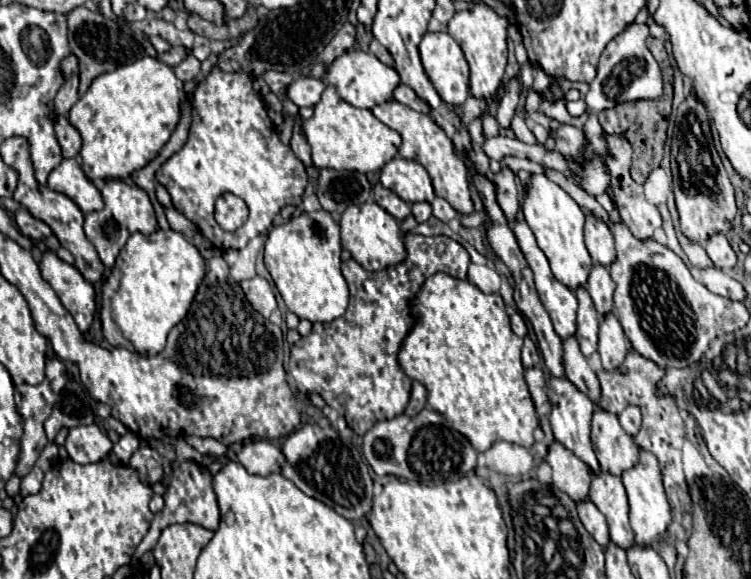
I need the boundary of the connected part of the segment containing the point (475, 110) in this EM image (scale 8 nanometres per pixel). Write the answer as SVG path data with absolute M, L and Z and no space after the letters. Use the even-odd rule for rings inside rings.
M469 96L469 98L465 100L463 108L461 108L463 120L465 120L465 122L473 122L475 118L479 118L479 116L481 116L481 106L483 106L483 102L481 102L481 100L477 100L477 98Z

